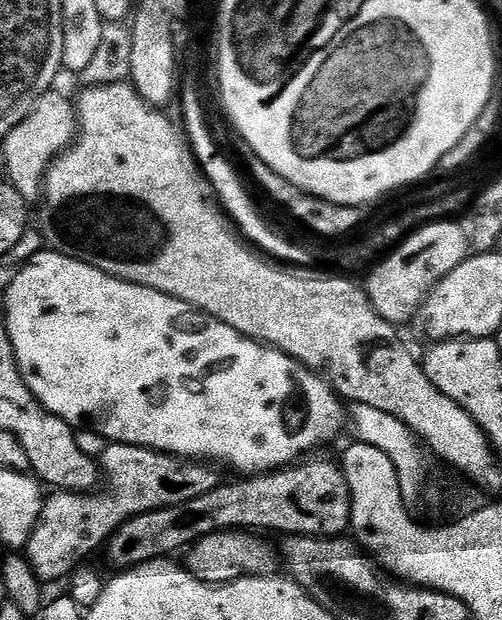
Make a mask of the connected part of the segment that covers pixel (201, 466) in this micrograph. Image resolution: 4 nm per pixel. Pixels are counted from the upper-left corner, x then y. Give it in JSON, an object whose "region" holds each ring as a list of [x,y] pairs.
{"region":[[[110,443],[107,447],[107,451],[103,451],[103,455],[99,459],[100,468],[103,470],[103,487],[98,488],[91,493],[67,493],[64,491],[53,491],[44,498],[41,506],[41,517],[37,521],[37,526],[33,529],[33,538],[27,546],[27,556],[31,564],[33,564],[34,570],[42,582],[49,583],[52,577],[65,577],[68,578],[70,574],[74,572],[93,552],[100,550],[102,546],[108,542],[109,538],[113,536],[113,532],[123,524],[124,521],[129,521],[133,517],[138,517],[141,513],[147,511],[155,511],[156,509],[162,509],[163,507],[175,507],[179,503],[188,503],[190,499],[199,499],[199,495],[207,495],[207,491],[215,491],[215,487],[222,484],[223,477],[220,477],[216,473],[218,470],[214,468],[212,464],[206,463],[200,459],[190,459],[188,457],[175,457],[172,453],[160,453],[154,449],[144,449],[138,445],[118,445],[116,443]]]}

